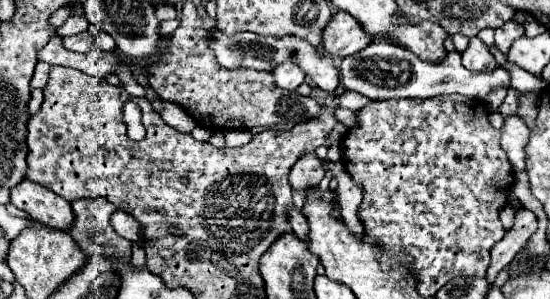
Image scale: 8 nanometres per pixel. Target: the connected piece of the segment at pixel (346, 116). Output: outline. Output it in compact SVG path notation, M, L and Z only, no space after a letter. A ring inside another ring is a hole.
M338 108L338 110L336 110L336 118L338 118L338 120L342 120L347 128L354 128L354 126L358 126L358 118L356 118L356 112L352 112L352 110L344 110L344 108Z

